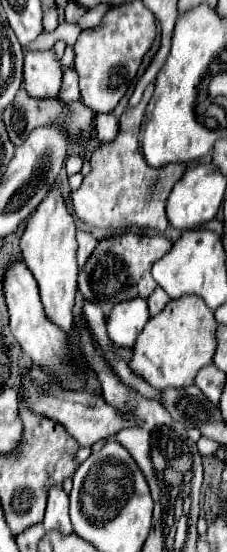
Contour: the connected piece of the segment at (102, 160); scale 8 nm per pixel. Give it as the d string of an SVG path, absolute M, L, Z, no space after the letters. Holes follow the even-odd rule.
M148 85L140 105L124 109L116 139L96 147L96 151L92 153L92 171L84 177L80 189L72 193L72 207L76 215L92 227L126 229L126 227L142 225L144 229L156 229L164 233L170 225L166 217L166 201L168 201L170 189L184 175L186 165L168 163L162 167L150 167L140 153L138 131L140 131L144 109L152 97L152 91L154 91L154 85ZM152 179L158 181L154 195L152 195Z

